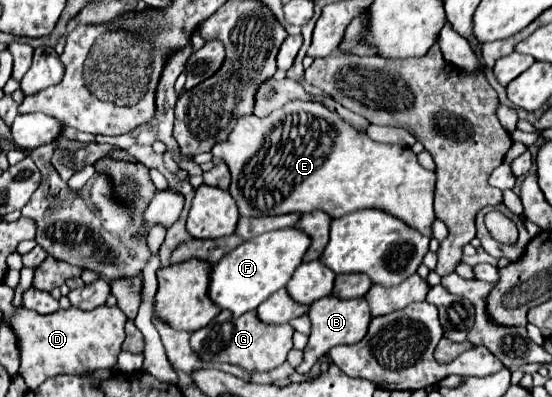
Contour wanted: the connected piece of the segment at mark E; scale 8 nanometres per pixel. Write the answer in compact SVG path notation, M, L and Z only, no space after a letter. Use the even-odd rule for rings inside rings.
M290 101L264 119L256 115L244 115L244 119L238 119L228 139L216 143L211 153L213 157L220 155L232 173L228 191L232 199L236 199L242 217L268 217L286 213L304 215L316 209L326 211L330 217L342 217L352 211L380 209L396 219L402 219L422 235L432 237L432 223L436 221L432 209L436 173L424 169L412 149L376 143L370 137L362 137L320 103Z

